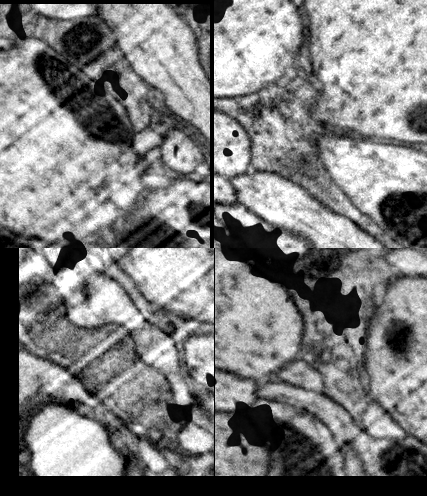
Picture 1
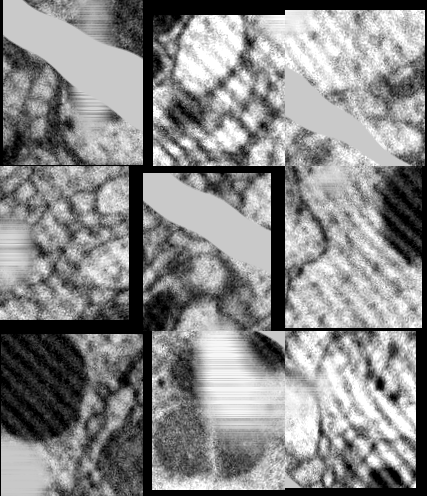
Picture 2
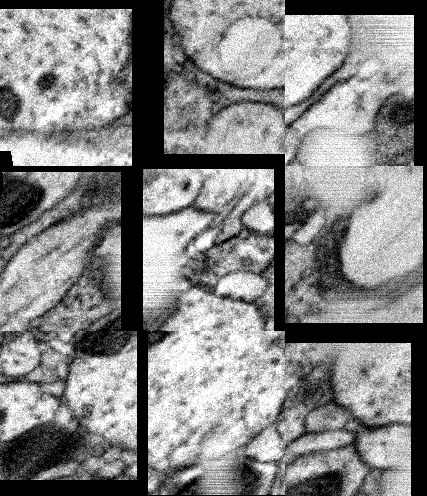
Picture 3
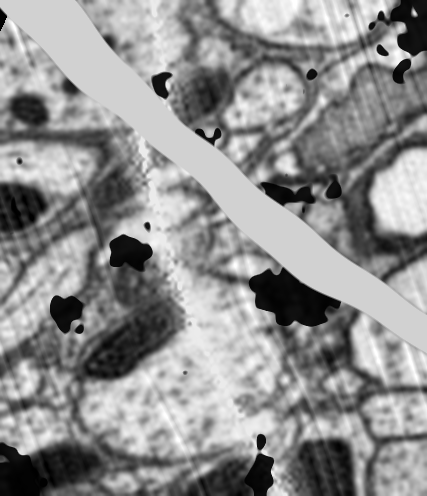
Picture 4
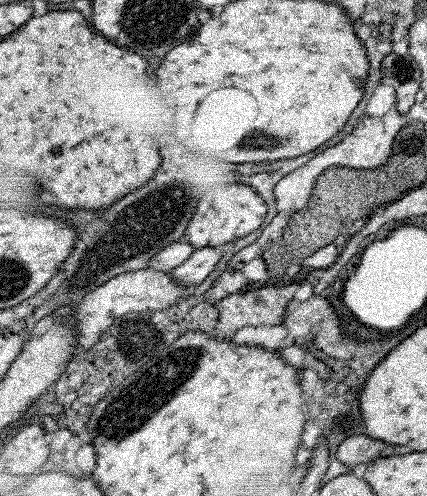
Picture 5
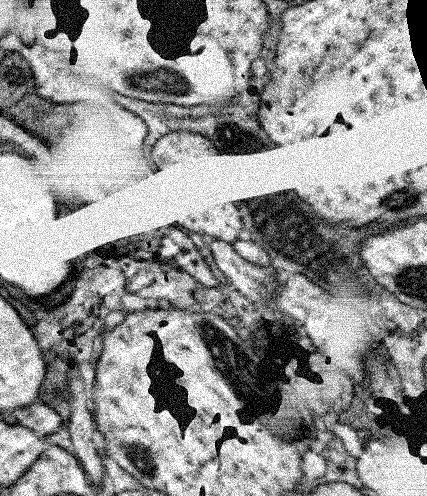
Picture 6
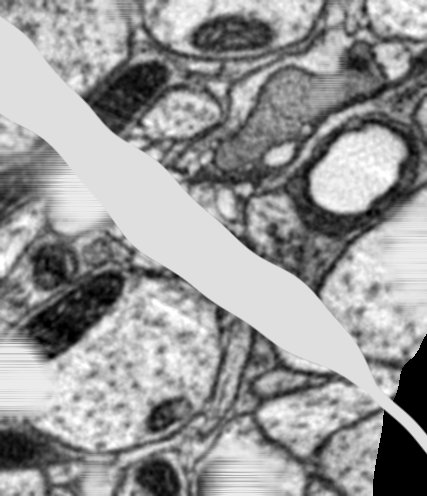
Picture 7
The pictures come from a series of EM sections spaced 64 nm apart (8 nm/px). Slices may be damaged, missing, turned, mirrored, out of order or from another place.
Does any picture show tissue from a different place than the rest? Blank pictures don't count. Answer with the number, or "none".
2

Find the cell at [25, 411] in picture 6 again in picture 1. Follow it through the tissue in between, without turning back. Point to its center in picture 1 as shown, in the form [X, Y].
[298, 373]

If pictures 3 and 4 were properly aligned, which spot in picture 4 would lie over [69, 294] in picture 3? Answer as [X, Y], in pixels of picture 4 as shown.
[83, 296]

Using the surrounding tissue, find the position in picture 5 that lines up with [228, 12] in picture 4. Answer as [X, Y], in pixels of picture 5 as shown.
[179, 131]

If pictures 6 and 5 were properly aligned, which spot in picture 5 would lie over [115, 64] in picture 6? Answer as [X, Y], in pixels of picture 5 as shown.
[314, 127]

